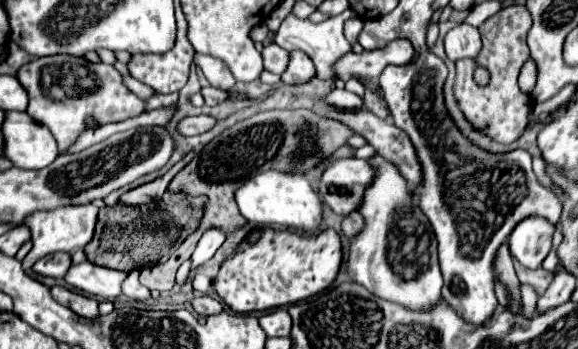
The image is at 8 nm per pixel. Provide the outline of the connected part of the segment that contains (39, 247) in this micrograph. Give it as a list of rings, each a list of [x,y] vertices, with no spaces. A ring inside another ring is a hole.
[[[66,205],[66,207],[52,209],[52,211],[34,211],[34,213],[30,213],[24,219],[24,225],[30,229],[34,247],[22,259],[22,269],[28,271],[40,257],[44,257],[48,253],[82,249],[92,239],[94,225],[96,225],[96,215],[98,215],[98,207],[96,205]]]

